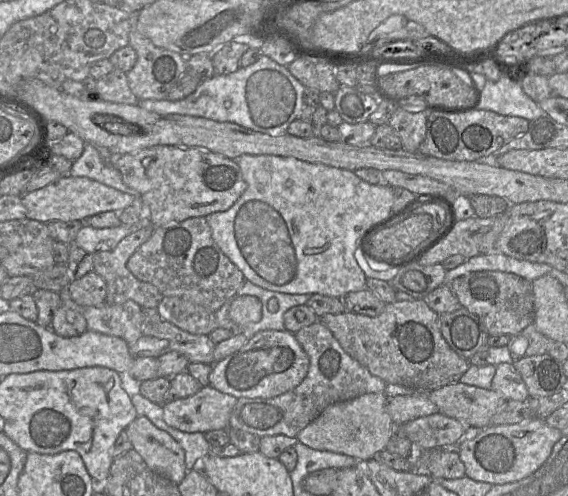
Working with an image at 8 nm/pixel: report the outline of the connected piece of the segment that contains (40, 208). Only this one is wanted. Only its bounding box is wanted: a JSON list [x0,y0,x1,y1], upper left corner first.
[22,177,134,223]

